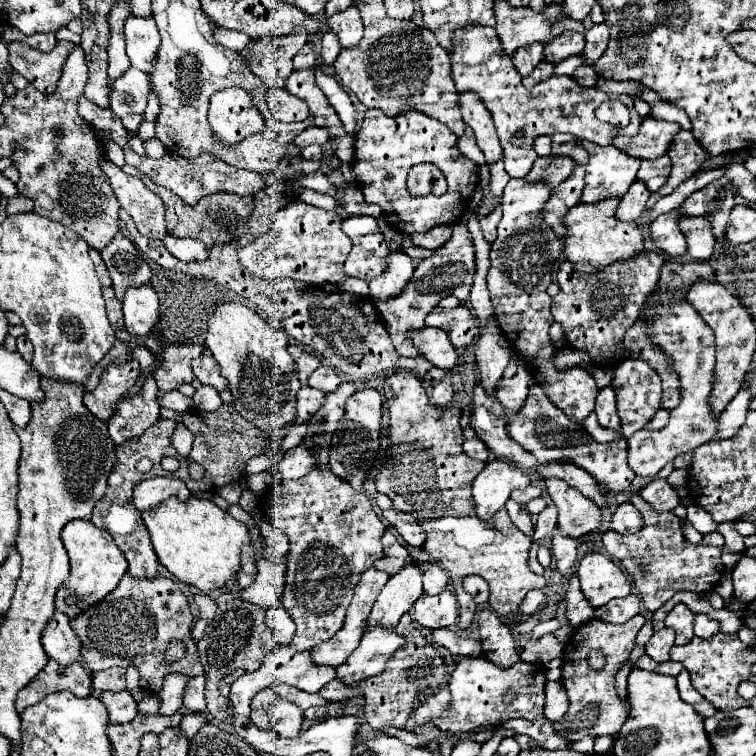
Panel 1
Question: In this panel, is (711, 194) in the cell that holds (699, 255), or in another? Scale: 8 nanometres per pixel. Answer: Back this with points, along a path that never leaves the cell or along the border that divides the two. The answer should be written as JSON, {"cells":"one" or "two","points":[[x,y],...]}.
{"cells":"two","points":[[683,216],[705,217],[711,223],[712,233],[716,238],[717,247]]}

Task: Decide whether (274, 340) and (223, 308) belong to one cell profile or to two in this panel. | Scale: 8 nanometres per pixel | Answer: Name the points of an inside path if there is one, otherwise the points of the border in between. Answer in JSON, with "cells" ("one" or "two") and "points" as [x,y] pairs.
{"cells":"one","points":[[249,327]]}

